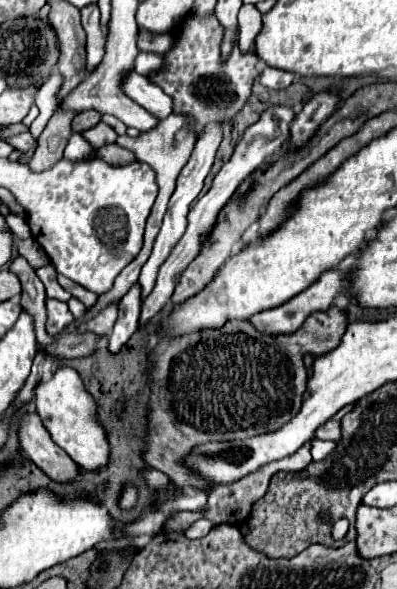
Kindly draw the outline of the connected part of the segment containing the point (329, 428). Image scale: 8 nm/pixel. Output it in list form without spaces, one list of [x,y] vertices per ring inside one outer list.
[[[326,421],[318,431],[314,433],[314,439],[330,439],[330,441],[340,441],[340,423],[338,421]]]

